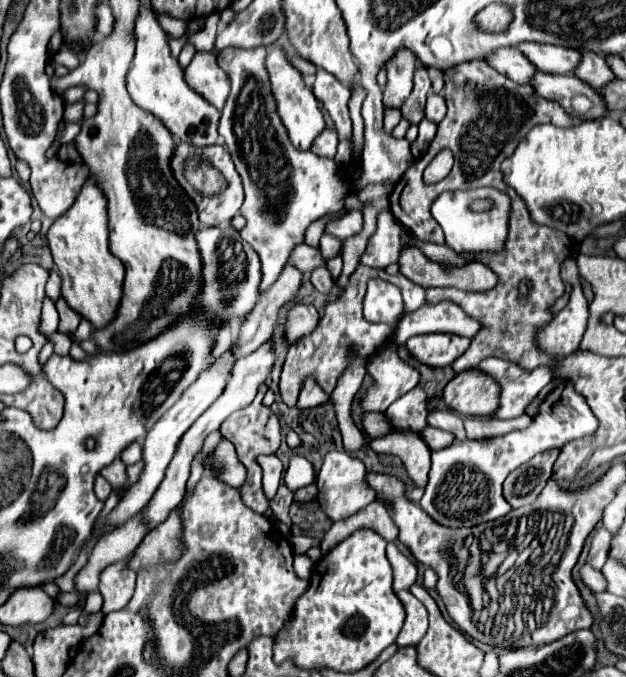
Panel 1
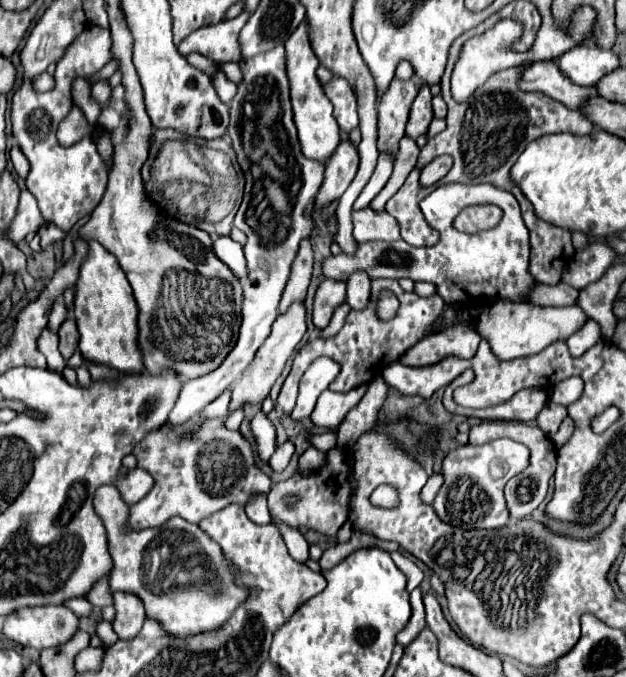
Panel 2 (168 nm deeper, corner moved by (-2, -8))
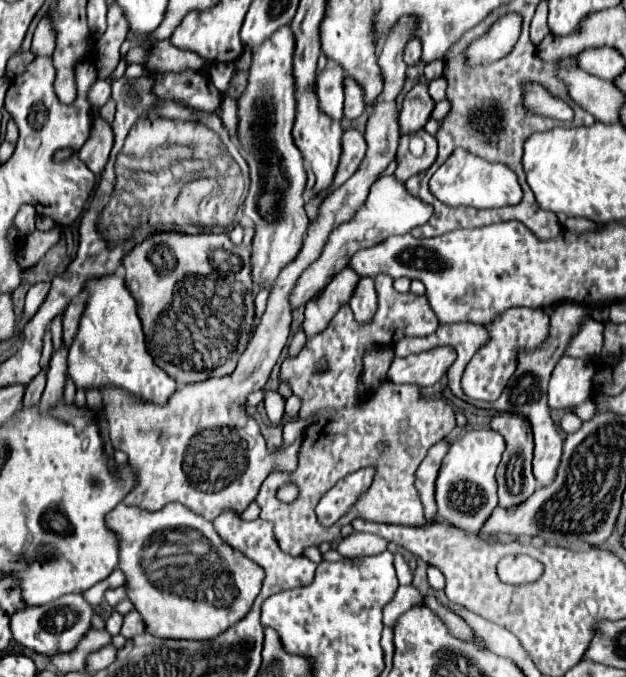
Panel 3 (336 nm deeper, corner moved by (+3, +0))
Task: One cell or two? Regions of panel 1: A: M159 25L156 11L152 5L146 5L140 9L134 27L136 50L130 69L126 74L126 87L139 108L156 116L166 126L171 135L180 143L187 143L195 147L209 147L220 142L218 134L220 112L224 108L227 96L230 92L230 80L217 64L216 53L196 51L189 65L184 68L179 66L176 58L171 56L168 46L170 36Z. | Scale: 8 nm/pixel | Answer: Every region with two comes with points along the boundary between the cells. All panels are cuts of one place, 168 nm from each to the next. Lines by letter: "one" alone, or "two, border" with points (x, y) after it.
A: two, border (184, 69), (184, 81), (219, 112)

